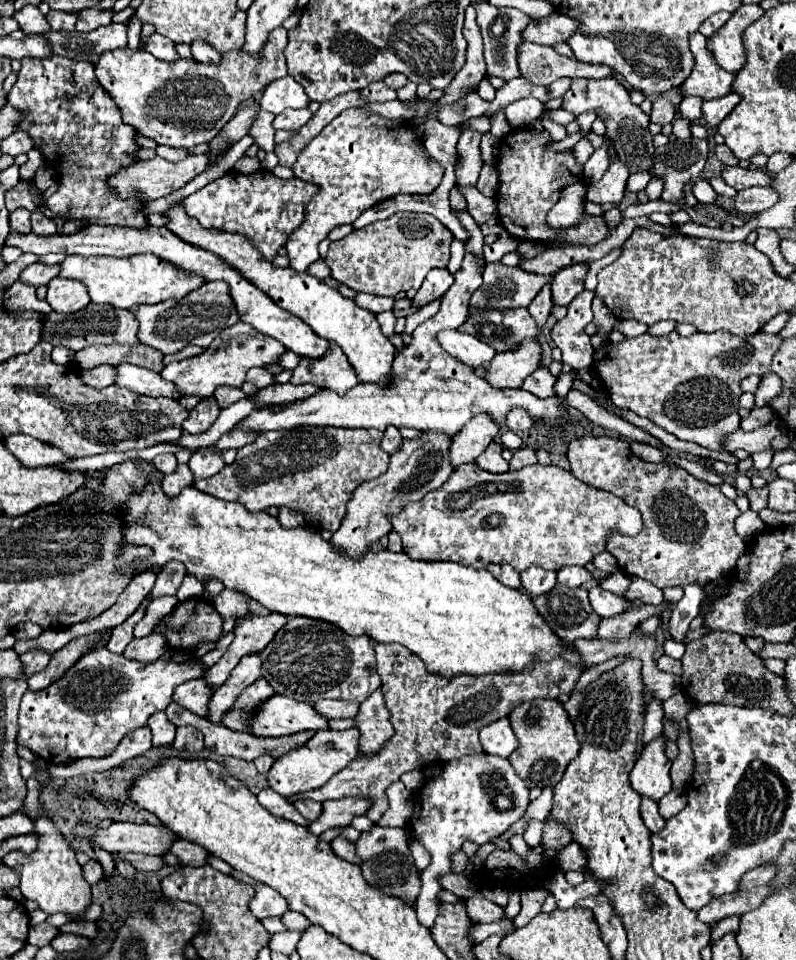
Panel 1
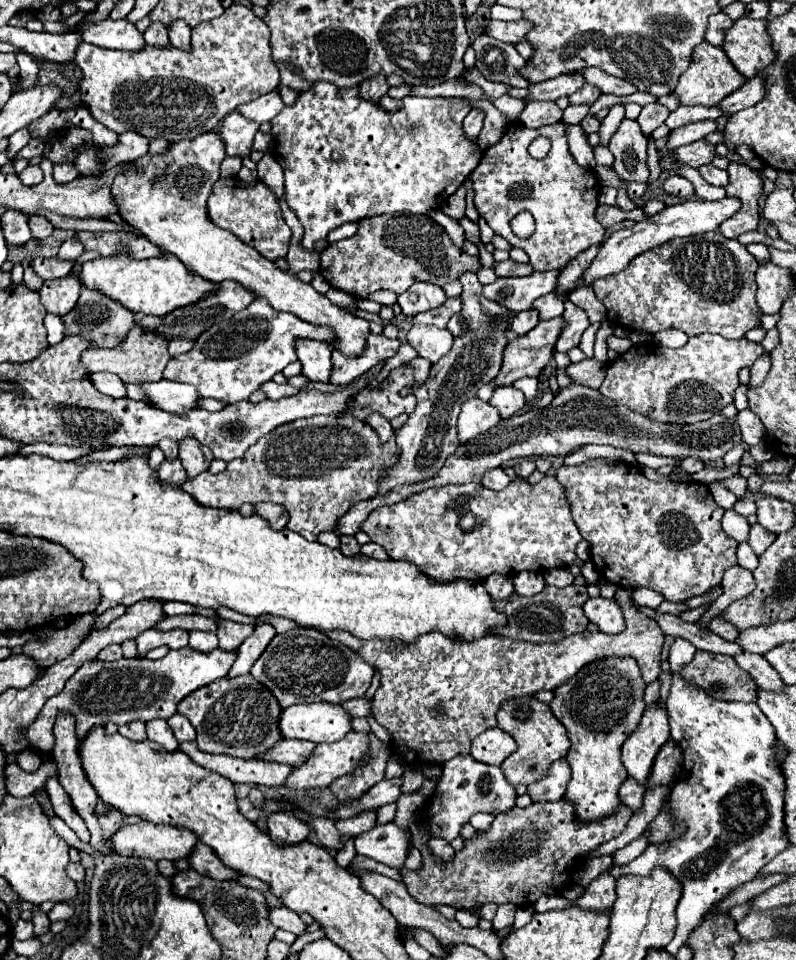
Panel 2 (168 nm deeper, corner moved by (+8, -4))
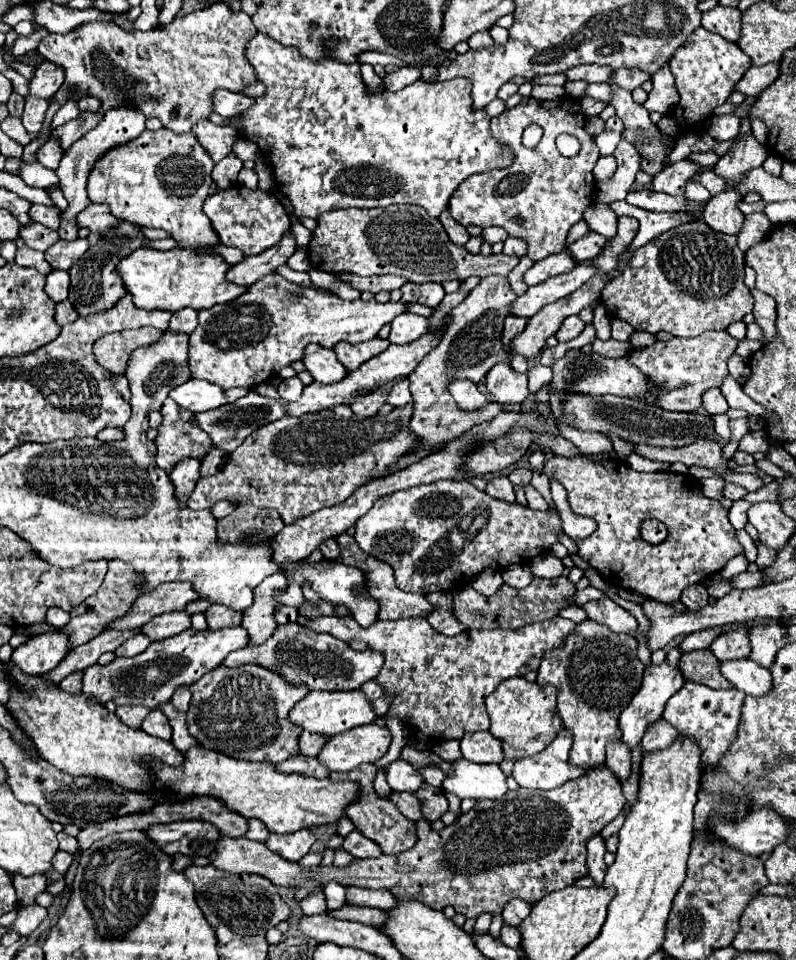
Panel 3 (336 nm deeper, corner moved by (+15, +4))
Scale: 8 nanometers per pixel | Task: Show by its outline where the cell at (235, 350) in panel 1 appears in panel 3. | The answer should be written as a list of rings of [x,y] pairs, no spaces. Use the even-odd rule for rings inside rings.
[[[267,274],[265,278],[257,280],[257,284],[249,286],[245,294],[239,296],[237,300],[231,300],[229,304],[217,304],[213,308],[207,308],[205,312],[199,312],[199,324],[189,336],[189,372],[191,372],[191,378],[207,380],[211,384],[217,384],[223,390],[235,388],[235,386],[255,388],[257,384],[267,382],[283,366],[289,366],[293,360],[301,360],[307,344],[315,342],[325,348],[333,348],[333,344],[341,340],[345,342],[371,340],[377,336],[383,324],[389,324],[401,312],[405,312],[403,302],[397,302],[397,304],[393,302],[379,304],[375,300],[347,302],[335,294],[323,294],[323,292],[301,288],[279,274]],[[291,292],[297,292],[299,298],[293,298]]]

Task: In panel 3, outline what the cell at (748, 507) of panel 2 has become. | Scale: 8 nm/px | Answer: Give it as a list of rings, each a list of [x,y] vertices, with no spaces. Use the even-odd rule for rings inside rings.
[[[771,482],[771,484],[763,486],[757,492],[749,492],[743,500],[751,502],[751,504],[753,502],[763,502],[763,500],[777,500],[777,488],[779,488],[779,482]]]

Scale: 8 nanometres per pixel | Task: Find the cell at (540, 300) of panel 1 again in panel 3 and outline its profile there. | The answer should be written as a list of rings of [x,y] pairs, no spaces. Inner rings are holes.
[[[507,316],[505,318],[505,330],[503,330],[503,350],[509,348],[509,342],[519,334],[523,332],[523,328],[527,326],[527,318],[521,318],[521,316]]]

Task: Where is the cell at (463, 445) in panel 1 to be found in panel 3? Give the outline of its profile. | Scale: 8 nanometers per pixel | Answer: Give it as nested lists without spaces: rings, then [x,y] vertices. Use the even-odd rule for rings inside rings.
[[[453,380],[449,384],[449,392],[455,398],[457,406],[465,412],[475,412],[477,408],[487,406],[487,396],[477,390],[477,386],[471,380]]]

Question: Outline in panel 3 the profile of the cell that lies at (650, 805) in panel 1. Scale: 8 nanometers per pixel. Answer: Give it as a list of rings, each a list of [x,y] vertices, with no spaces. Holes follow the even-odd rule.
[[[621,740],[607,744],[607,762],[605,764],[617,776],[617,780],[621,784],[625,784],[629,780],[629,776],[631,776],[631,752]]]

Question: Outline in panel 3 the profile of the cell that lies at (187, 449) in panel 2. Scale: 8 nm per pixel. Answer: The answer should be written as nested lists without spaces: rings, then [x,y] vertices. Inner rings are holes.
[[[183,460],[181,464],[177,464],[177,468],[169,474],[173,486],[175,486],[175,496],[181,496],[181,502],[185,504],[189,494],[193,492],[197,480],[199,480],[199,468],[201,462],[199,460]]]

